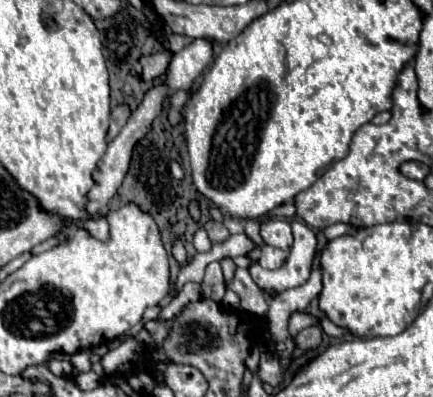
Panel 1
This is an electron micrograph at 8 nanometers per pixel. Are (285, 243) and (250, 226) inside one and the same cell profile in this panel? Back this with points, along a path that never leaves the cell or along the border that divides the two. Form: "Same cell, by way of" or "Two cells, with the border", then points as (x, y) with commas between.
Two cells, with the border (264, 244), (263, 238), (261, 237), (261, 225), (263, 223), (266, 223), (267, 221), (270, 221), (273, 217)

